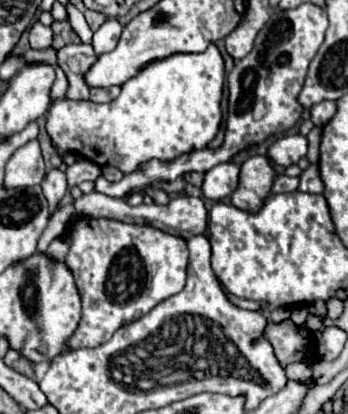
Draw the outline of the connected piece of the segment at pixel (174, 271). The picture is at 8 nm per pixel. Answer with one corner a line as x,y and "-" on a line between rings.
77,218
65,232
71,246
65,264
81,296
81,320
65,342
67,348
95,348
121,326
139,320
159,302
181,292
187,278
187,244
157,228
117,220

